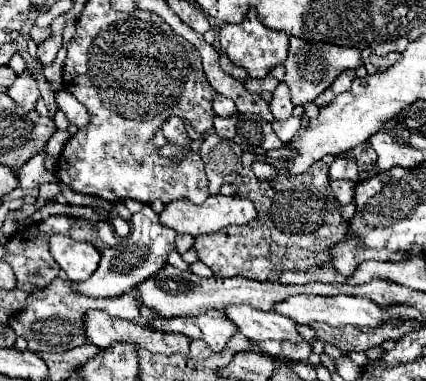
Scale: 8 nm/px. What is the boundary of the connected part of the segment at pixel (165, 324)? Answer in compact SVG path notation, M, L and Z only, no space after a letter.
M210 309L204 315L196 317L160 317L154 315L146 323L150 329L158 331L170 331L170 333L182 333L190 339L202 339L212 351L224 349L230 335L238 329L222 311Z

